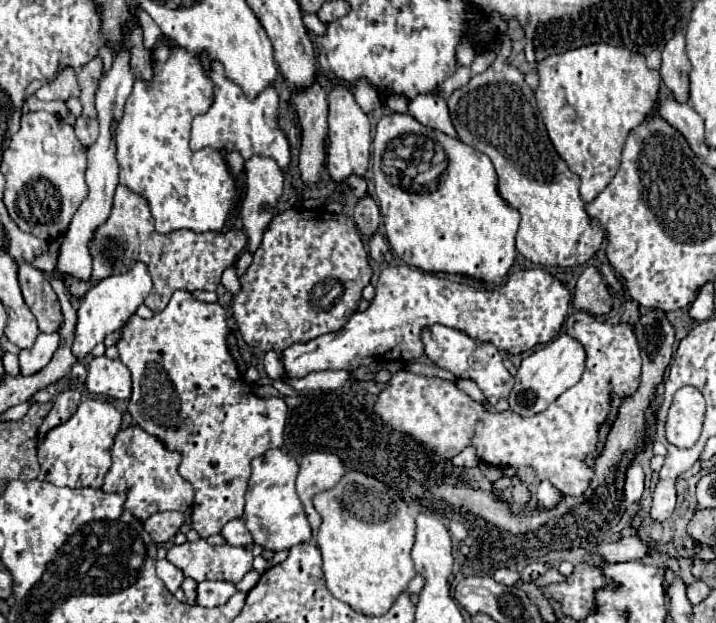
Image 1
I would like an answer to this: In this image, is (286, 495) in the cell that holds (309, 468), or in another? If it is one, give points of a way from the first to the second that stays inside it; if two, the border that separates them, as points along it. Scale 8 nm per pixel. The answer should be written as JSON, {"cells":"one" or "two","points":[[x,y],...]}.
{"cells":"two","points":[[299,461],[299,473],[295,482],[295,488],[298,497],[302,502],[304,511],[306,512],[308,521],[310,522],[313,534],[315,536]]}

